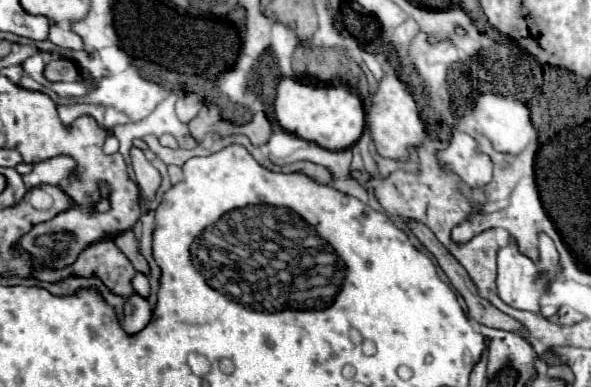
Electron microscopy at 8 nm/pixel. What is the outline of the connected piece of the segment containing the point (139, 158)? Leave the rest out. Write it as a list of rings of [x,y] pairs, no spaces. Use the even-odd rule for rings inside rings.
[[[132,147],[130,155],[132,155],[132,167],[136,173],[136,183],[138,183],[138,191],[140,191],[140,207],[142,207],[142,211],[150,211],[162,177],[150,165],[150,161],[146,161],[146,157],[140,149]]]

